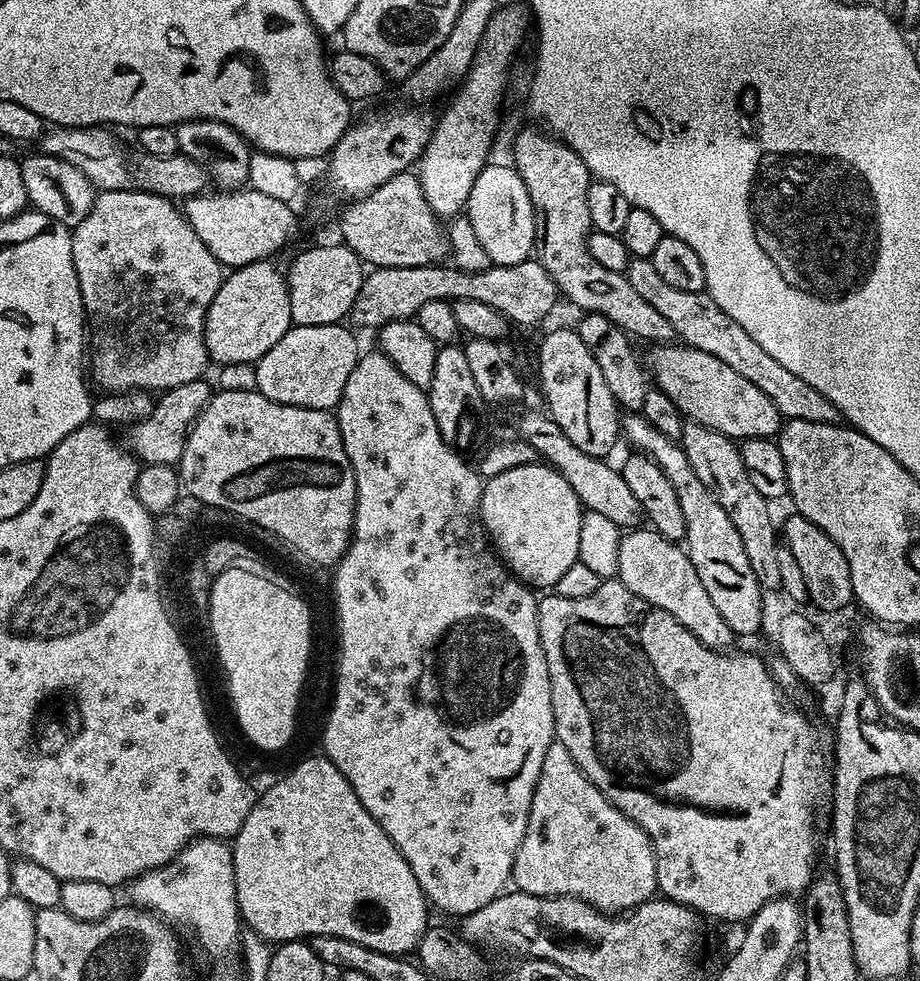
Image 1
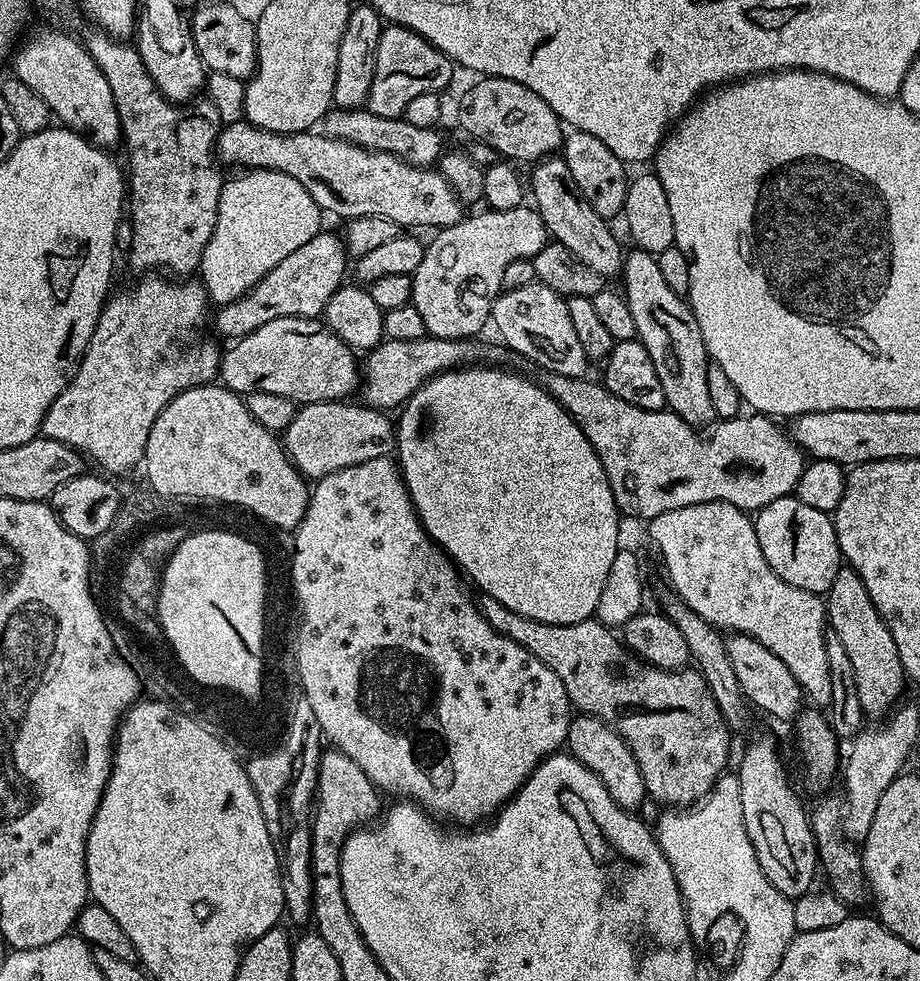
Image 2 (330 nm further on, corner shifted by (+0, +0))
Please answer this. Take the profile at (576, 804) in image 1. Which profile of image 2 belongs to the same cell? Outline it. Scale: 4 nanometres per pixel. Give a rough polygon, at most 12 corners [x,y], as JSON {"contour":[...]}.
{"contour":[[573,715],[566,748],[623,808],[646,800],[642,770],[616,729]]}

